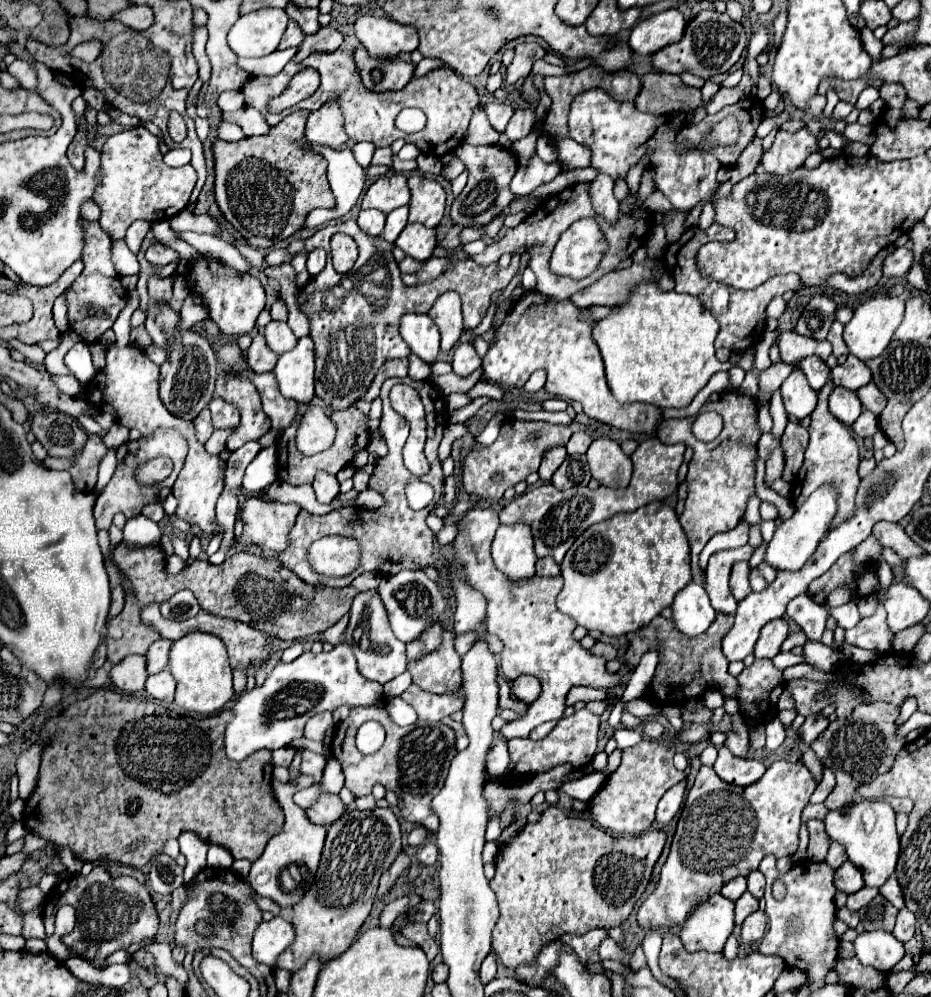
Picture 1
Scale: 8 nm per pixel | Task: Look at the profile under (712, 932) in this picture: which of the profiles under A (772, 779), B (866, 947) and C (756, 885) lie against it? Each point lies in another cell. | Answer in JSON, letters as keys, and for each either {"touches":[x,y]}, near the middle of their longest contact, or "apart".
{"A":{"touches":[697,907]},"B":"apart","C":"apart"}

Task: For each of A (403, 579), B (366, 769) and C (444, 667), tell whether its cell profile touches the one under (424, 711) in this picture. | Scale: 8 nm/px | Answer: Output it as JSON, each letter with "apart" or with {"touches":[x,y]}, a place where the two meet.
{"A":"apart","B":{"touches":[429,722]},"C":{"touches":[432,691]}}

